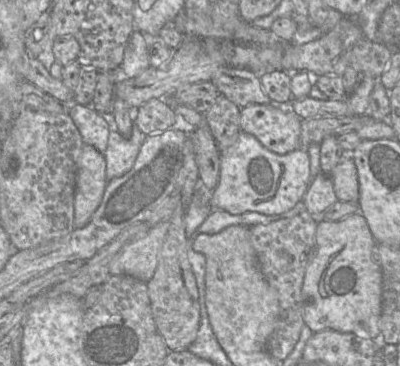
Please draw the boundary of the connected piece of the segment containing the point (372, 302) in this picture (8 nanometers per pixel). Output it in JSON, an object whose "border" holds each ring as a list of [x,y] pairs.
{"border":[[[361,213],[339,221],[321,221],[316,229],[315,250],[307,266],[303,287],[303,319],[305,326],[314,333],[335,330],[352,333],[362,339],[379,337],[377,318],[382,310],[382,271],[375,259],[377,241]]]}

